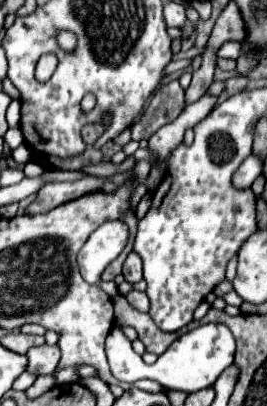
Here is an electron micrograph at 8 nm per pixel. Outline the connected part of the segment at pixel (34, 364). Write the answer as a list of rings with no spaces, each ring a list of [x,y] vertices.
[[[42,345],[42,347],[34,347],[28,353],[28,371],[36,373],[36,375],[52,375],[54,369],[58,367],[60,361],[60,349],[58,345],[50,347],[50,345]]]

